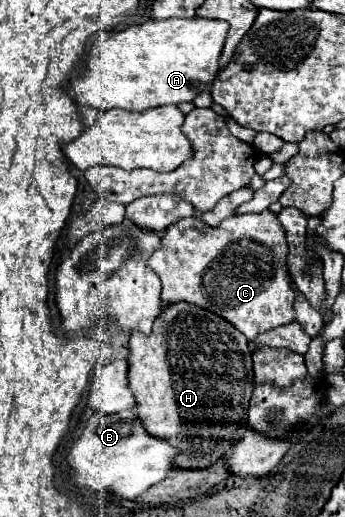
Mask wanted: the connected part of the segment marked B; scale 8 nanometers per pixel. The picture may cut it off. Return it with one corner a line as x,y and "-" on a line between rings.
123,410
111,416
93,414
81,436
71,444
71,448
67,448
65,454
71,484
93,492
111,492
123,500
133,500
169,476
177,450
169,442
149,436
133,410

